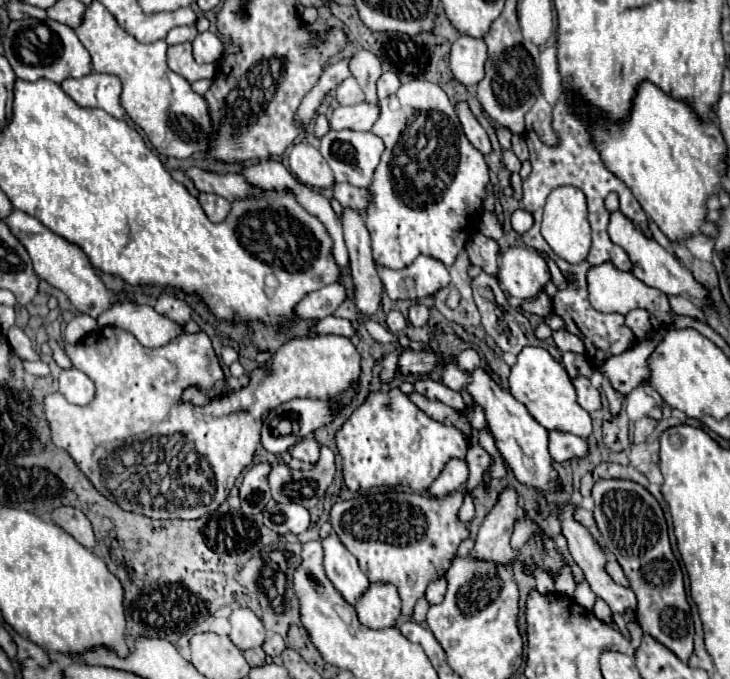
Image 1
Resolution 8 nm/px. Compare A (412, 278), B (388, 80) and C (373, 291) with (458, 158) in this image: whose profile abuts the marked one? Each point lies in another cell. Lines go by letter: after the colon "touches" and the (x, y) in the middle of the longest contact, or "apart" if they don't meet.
A: touches (413, 262)
B: touches (391, 94)
C: touches (369, 239)

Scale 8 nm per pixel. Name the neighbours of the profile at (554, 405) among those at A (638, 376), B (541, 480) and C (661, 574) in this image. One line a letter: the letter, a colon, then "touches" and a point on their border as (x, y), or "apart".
A: apart
B: touches (528, 411)
C: apart

